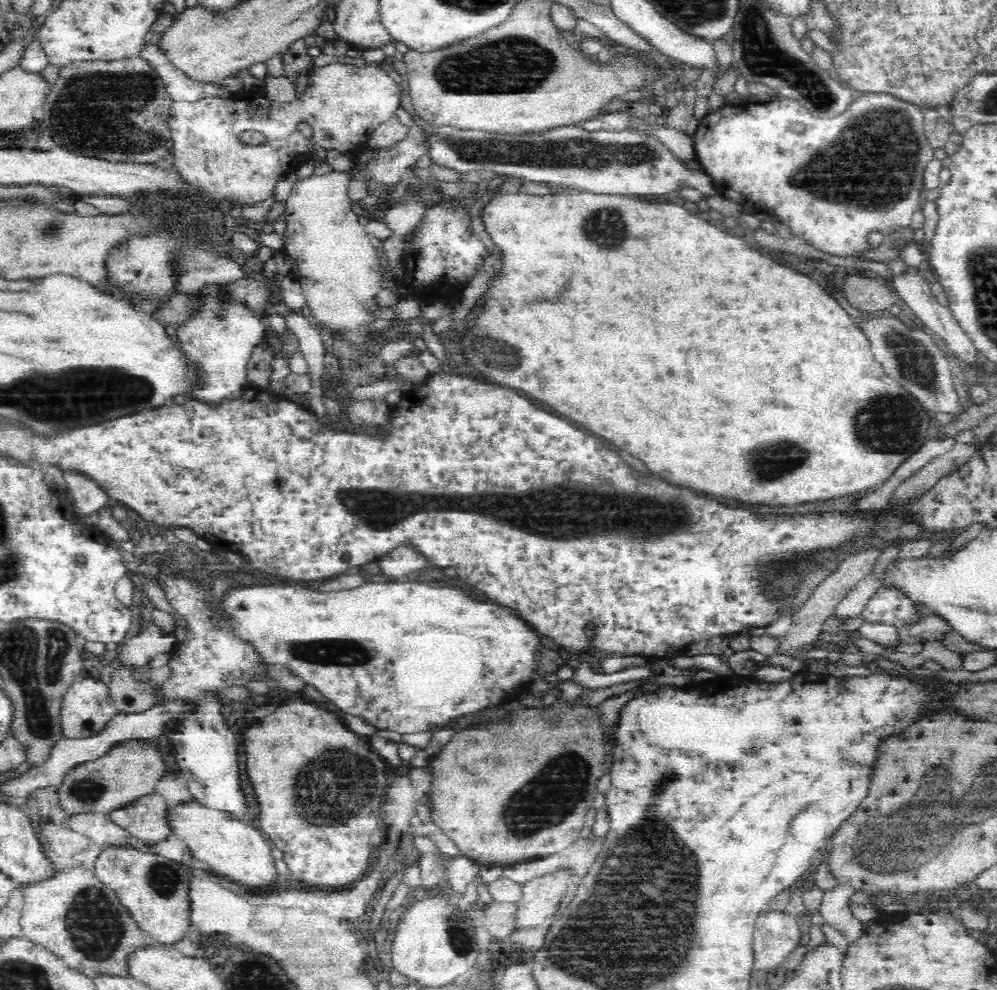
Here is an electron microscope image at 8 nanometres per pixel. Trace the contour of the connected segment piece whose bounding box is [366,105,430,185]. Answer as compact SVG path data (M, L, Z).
M402 105L395 113L400 122L409 127L406 138L392 148L377 150L377 160L367 165L366 169L371 178L385 185L396 183L401 178L402 170L409 169L421 156L428 155L430 148L429 136L415 124Z

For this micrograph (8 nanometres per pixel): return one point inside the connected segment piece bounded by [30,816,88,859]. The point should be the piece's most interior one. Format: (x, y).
(61, 841)

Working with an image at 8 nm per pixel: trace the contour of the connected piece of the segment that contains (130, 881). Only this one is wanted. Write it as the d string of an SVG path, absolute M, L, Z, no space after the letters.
M133 846L108 847L98 855L94 874L96 879L116 893L132 919L160 943L170 945L189 936L192 877L181 862L143 853Z

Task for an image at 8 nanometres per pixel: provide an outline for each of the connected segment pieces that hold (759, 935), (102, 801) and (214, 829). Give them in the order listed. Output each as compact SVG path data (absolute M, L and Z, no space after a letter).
M769 909L756 918L751 973L781 966L792 951L803 944L803 934L796 921L784 912Z
M132 741L115 746L108 751L106 756L98 760L87 762L73 768L59 784L56 790L56 802L60 805L60 810L69 817L76 815L88 815L92 813L110 815L111 812L119 811L127 807L140 797L155 792L156 783L164 776L164 761L153 741Z
M194 800L175 806L169 812L174 834L186 843L192 856L206 862L216 876L256 888L272 886L274 882L281 880L276 871L273 844L260 829L245 825L224 812L204 808Z

